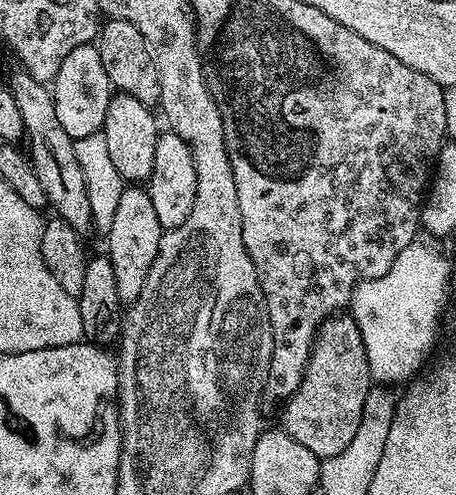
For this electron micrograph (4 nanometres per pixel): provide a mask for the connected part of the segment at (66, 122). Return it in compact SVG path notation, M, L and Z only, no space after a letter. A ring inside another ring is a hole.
M81 44L72 50L61 62L60 70L54 76L51 87L56 116L64 132L74 140L79 140L101 131L113 92L113 85L105 73L104 64L100 61L97 45Z

